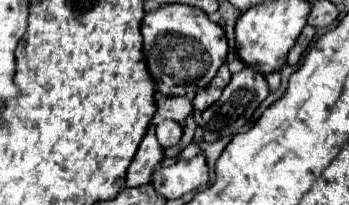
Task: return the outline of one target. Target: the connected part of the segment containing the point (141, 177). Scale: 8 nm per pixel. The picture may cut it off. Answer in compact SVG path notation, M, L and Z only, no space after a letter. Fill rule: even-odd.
M151 124L133 162L127 168L127 178L125 178L125 186L135 188L135 186L143 186L151 182L151 174L153 168L163 160L163 148L159 146L159 142L155 140L155 126Z

